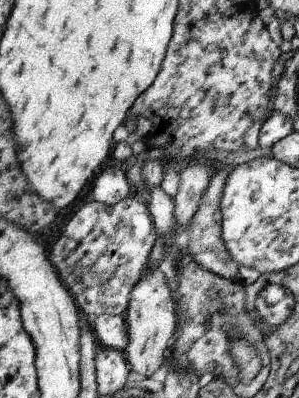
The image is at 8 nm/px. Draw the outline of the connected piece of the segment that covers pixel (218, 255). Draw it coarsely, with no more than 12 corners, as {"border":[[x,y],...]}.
{"border":[[229,167],[211,177],[186,229],[203,269],[236,281],[239,265],[222,236],[221,191]]}

